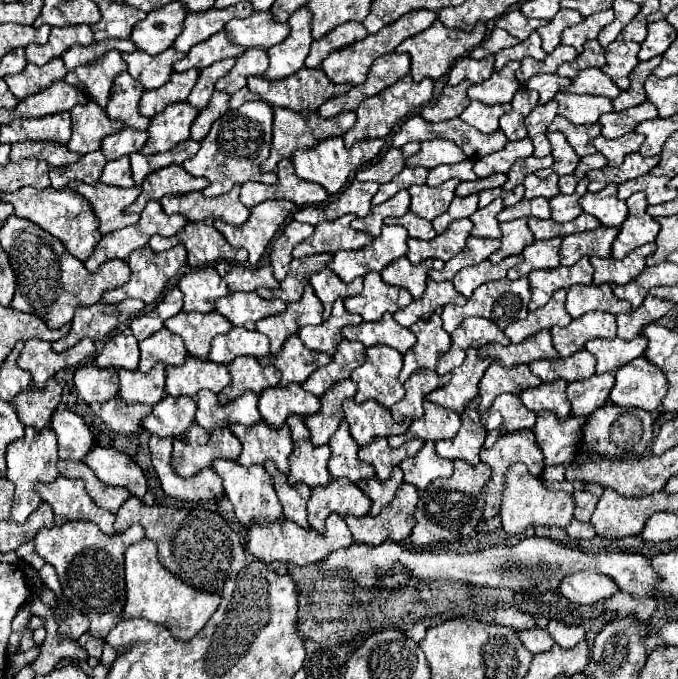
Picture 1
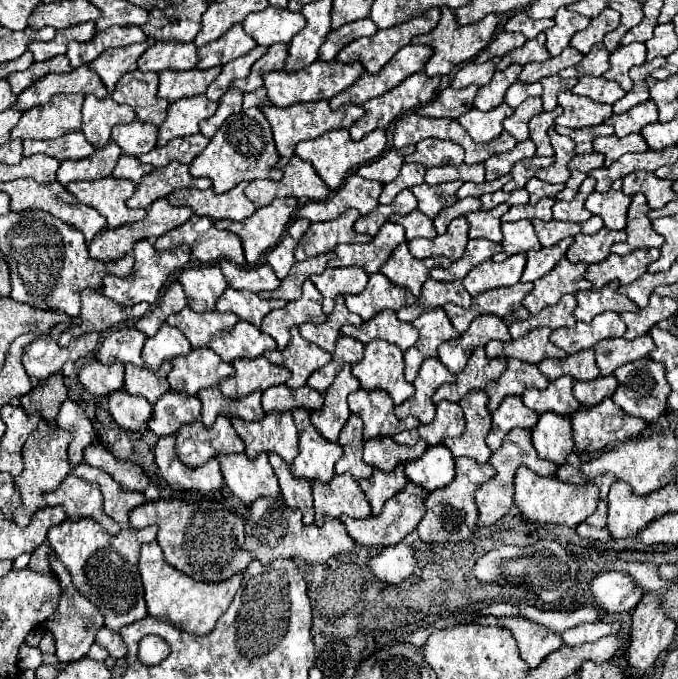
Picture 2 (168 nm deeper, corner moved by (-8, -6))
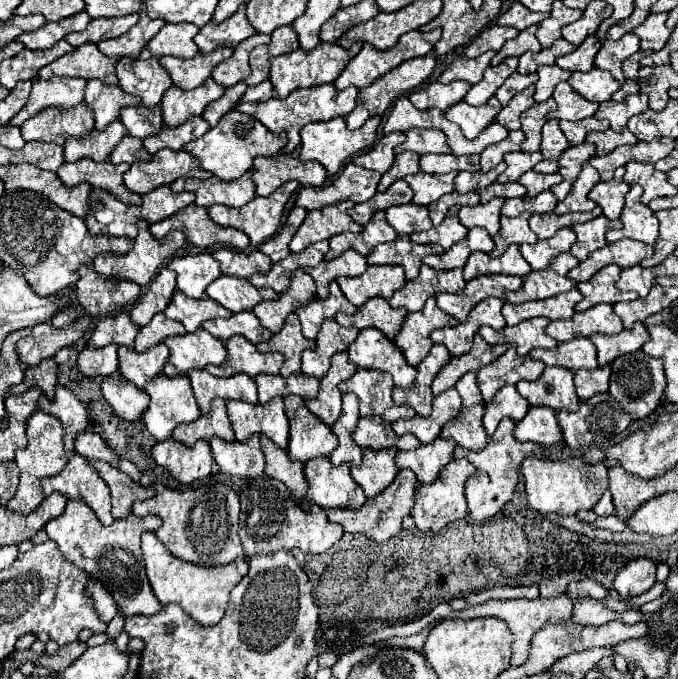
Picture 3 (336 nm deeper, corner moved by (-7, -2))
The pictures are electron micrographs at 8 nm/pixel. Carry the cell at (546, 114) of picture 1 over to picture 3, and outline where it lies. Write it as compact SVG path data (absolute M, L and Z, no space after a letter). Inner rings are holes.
M547 99L545 103L535 103L527 111L521 113L521 129L525 133L525 141L521 145L521 151L533 153L539 151L541 145L541 127L547 121L547 113L555 109L555 99Z

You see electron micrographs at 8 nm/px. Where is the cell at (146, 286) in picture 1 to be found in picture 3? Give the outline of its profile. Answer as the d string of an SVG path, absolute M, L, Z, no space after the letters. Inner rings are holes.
M139 221L137 229L139 229L139 235L133 239L133 249L129 253L125 253L125 255L101 253L93 259L93 267L95 267L97 273L101 273L105 277L115 277L115 279L121 279L121 281L133 281L133 283L145 287L153 281L153 277L159 273L159 269L173 257L173 253L185 243L185 235L181 231L171 231L169 235L155 239L149 233L145 221Z

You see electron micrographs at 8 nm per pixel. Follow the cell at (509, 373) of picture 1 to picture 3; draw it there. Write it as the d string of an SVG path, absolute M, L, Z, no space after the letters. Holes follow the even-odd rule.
M511 347L493 363L481 367L477 371L477 387L481 391L483 401L491 401L493 395L507 383L517 385L519 381L535 381L541 377L545 365L541 361L533 361L529 355L521 357Z

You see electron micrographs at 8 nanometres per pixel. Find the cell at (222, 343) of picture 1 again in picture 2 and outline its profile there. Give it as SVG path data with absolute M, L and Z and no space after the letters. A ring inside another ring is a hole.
M238 321L238 325L226 333L218 333L210 343L210 349L222 357L222 361L232 363L242 357L258 357L266 351L276 349L276 341L270 335L264 335L254 325Z

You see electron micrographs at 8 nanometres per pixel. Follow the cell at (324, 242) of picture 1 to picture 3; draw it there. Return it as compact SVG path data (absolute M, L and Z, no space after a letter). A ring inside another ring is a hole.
M339 201L339 203L327 205L325 209L309 211L307 219L303 221L303 225L293 235L289 249L293 253L299 253L311 243L317 243L321 239L329 239L329 237L345 233L345 231L361 233L363 227L359 223L355 223L347 213L347 209L351 205L353 205L351 201Z

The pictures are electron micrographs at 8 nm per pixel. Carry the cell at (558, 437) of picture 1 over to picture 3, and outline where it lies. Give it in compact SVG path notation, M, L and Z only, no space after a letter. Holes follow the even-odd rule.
M531 407L527 415L517 423L513 433L517 441L531 441L545 447L563 441L555 411L549 407Z

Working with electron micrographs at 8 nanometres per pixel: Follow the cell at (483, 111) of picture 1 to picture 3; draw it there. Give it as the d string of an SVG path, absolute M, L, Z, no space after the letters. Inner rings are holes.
M491 97L481 107L467 105L465 101L461 101L457 105L451 105L445 111L445 117L449 121L457 123L467 139L475 139L487 125L491 125L495 121L495 117L497 117L499 111L501 111L501 103L497 101L497 97Z

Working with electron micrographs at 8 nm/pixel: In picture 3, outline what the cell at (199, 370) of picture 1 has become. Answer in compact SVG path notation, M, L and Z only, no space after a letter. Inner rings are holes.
M205 329L165 337L163 343L169 347L169 359L163 367L167 377L185 375L191 369L205 369L207 365L223 365L227 359L225 345Z

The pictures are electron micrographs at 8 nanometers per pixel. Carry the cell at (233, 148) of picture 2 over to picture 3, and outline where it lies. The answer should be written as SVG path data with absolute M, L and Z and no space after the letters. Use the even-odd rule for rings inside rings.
M233 109L227 115L223 115L223 119L215 127L211 127L205 133L205 137L199 137L197 141L191 141L189 145L185 145L185 151L189 151L201 161L201 169L211 171L223 181L233 181L251 169L251 161L255 155L275 157L285 147L285 143L287 143L287 137L275 135L273 131L265 129L265 125L261 125L255 117Z

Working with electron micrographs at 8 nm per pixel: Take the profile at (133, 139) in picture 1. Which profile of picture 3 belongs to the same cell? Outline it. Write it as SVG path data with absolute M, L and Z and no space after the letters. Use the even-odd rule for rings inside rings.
M143 105L125 107L121 109L121 121L127 127L129 135L145 139L149 135L159 133L159 129L163 127L161 105L157 105L157 109L145 109Z

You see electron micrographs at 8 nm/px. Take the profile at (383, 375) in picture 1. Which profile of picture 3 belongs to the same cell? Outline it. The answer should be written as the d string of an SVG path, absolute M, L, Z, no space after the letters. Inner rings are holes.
M373 327L361 329L357 339L349 345L347 353L349 361L357 367L391 373L397 387L411 387L415 381L417 369L405 361L405 355L391 339Z

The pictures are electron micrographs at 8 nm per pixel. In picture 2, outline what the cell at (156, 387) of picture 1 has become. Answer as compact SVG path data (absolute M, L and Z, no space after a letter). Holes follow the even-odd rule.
M166 361L162 363L162 367L152 373L146 367L134 367L134 365L126 365L126 379L124 379L124 389L130 395L142 395L150 401L150 405L154 405L166 391L170 391L170 385L166 381L166 375L170 373L172 363Z

